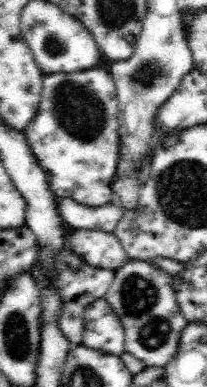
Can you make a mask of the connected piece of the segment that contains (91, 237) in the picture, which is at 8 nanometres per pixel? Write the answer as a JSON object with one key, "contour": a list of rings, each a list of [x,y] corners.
{"contour":[[[70,230],[70,250],[92,267],[118,269],[131,261],[120,241],[104,231]]]}

